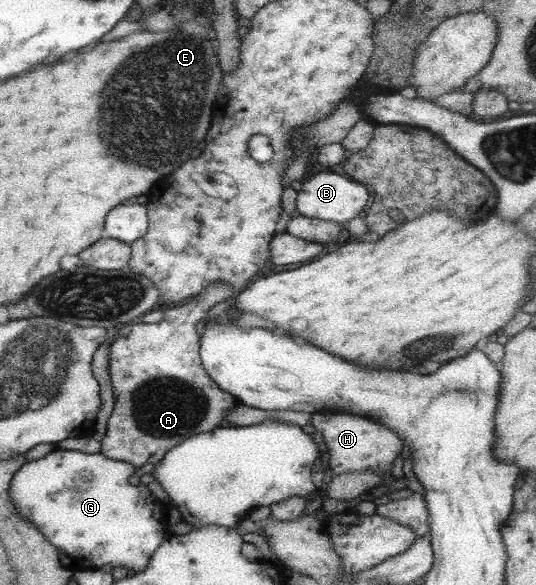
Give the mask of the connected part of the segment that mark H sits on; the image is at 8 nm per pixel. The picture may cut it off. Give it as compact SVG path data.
M316 412L311 417L309 429L321 433L323 443L327 445L327 455L329 455L327 463L331 473L335 473L334 476L353 471L367 471L367 469L384 474L391 468L403 446L401 439L393 431L370 420L340 412Z

